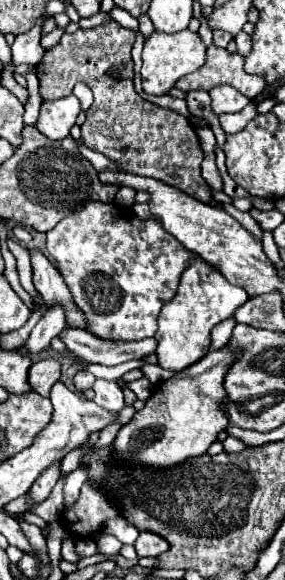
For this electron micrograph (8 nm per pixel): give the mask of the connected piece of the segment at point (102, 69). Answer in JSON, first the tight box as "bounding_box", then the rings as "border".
{"bounding_box":[37,21,211,203],"border":[[[117,21],[65,33],[55,47],[45,51],[37,65],[39,95],[43,101],[69,97],[73,85],[83,81],[95,95],[93,105],[87,109],[87,121],[83,123],[83,143],[89,149],[107,155],[129,173],[159,179],[207,203],[211,193],[199,167],[203,151],[189,119],[141,99],[133,89],[131,49],[135,37],[133,29],[121,27]]]}

